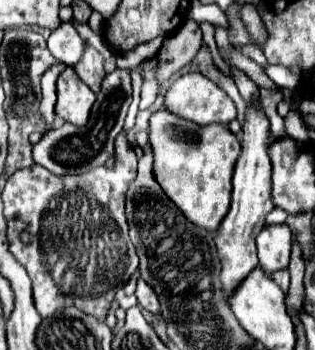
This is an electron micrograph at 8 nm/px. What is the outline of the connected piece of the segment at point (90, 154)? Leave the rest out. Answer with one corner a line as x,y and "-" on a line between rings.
116,69
104,77
88,123
84,127
64,123
62,127
50,131
50,135
42,135
40,143
34,145
34,163
46,167
54,175
84,175
96,167
102,167
114,155
114,139
124,127
124,117
130,101
130,75
124,75
124,69

